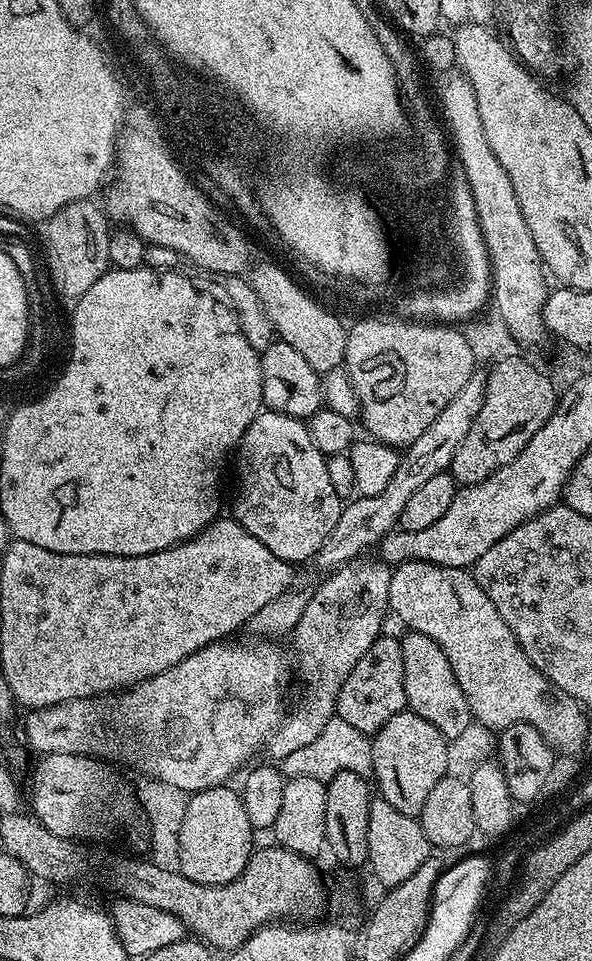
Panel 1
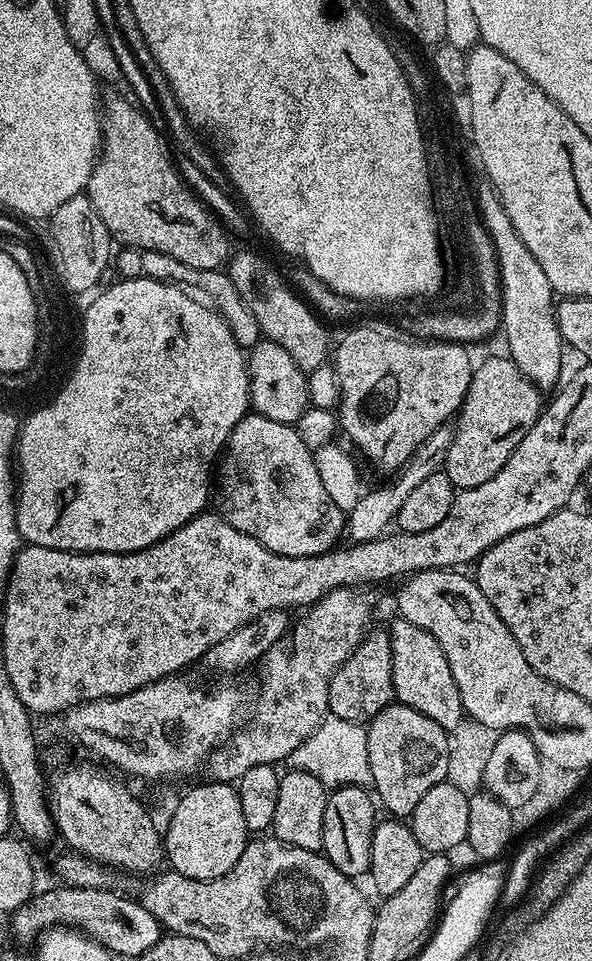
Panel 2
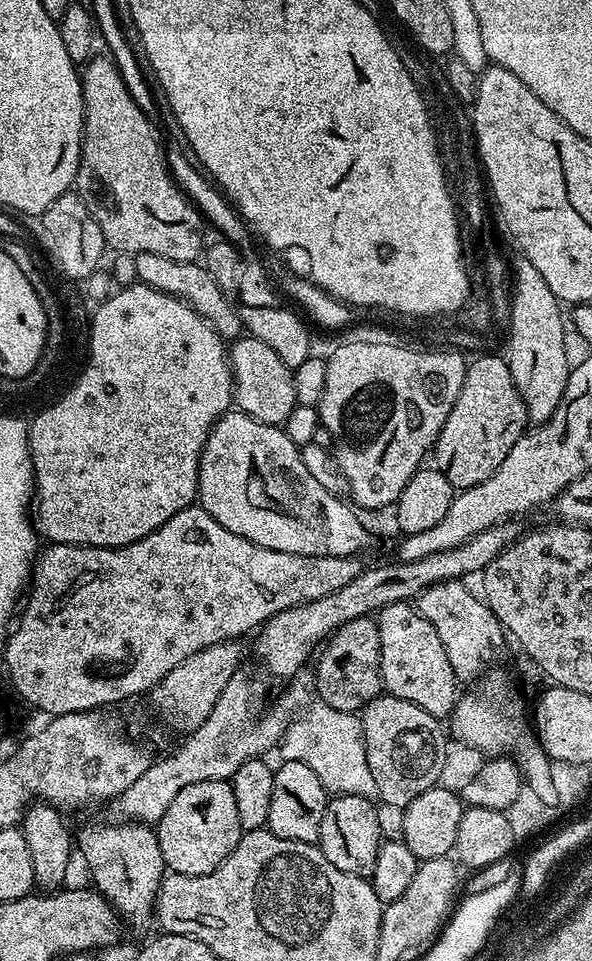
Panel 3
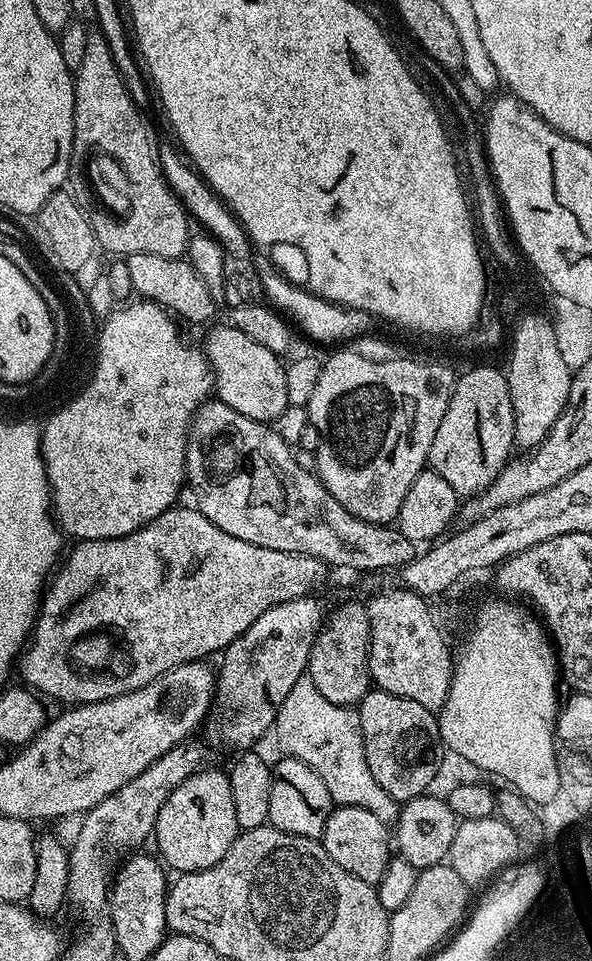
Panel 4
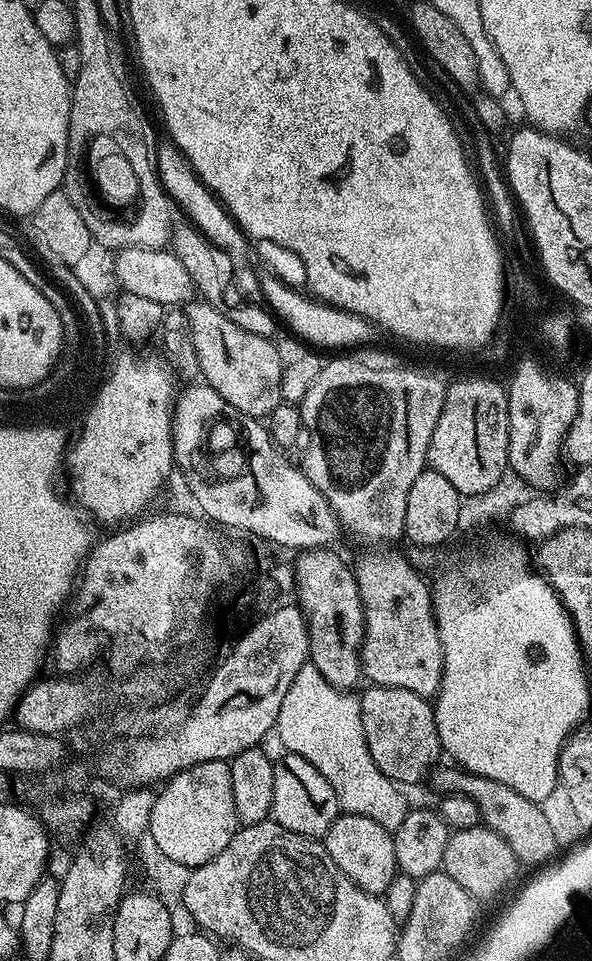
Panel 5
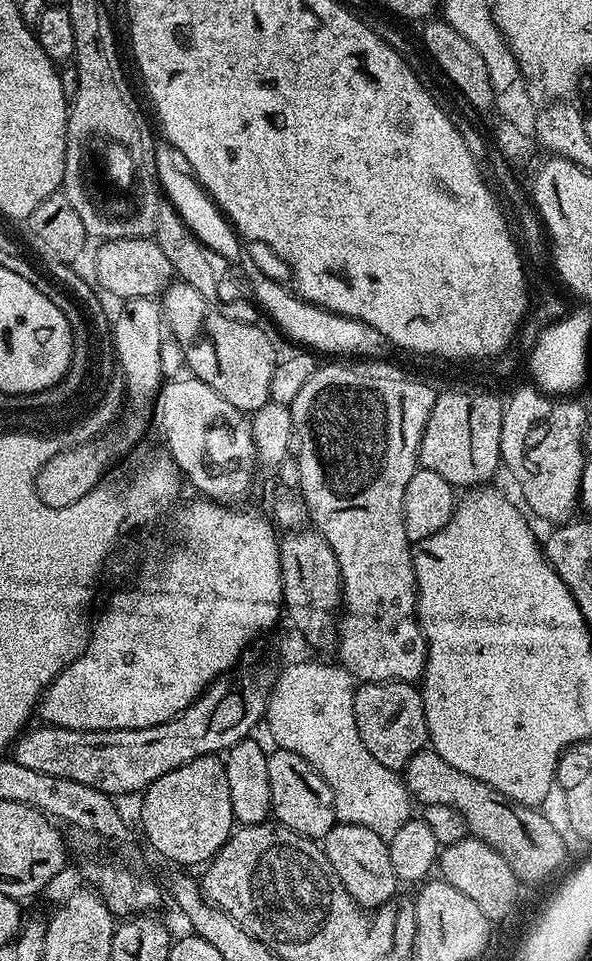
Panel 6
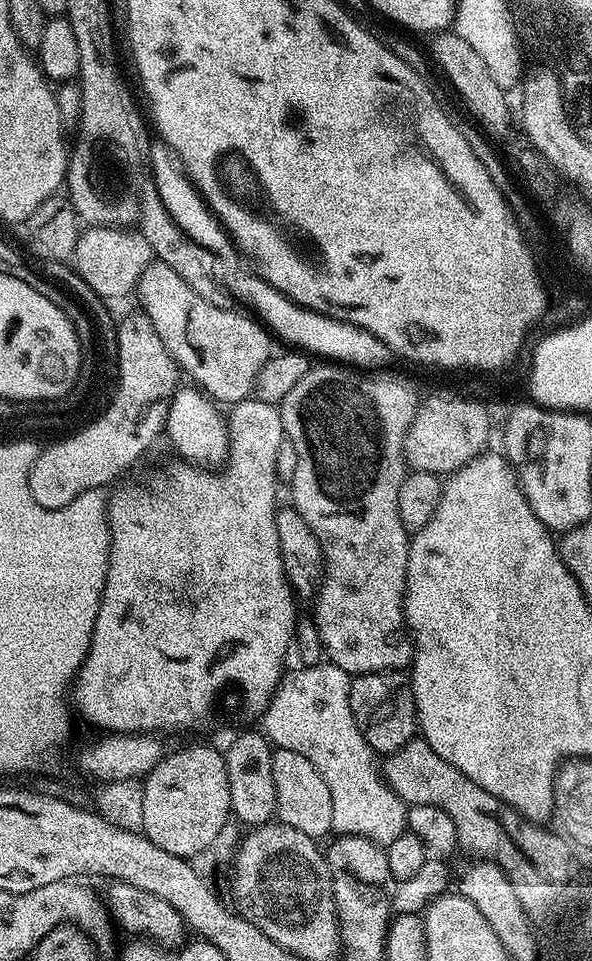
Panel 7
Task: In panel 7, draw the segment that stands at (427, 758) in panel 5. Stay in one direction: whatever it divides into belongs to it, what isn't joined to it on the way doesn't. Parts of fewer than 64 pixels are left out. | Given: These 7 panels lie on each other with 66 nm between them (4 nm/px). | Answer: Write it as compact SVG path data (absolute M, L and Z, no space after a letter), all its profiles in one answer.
M403 671L367 672L352 676L351 681L348 695L350 714L354 714L354 722L358 730L362 730L362 738L366 738L373 753L395 752L414 739L418 732L414 694L409 677Z

